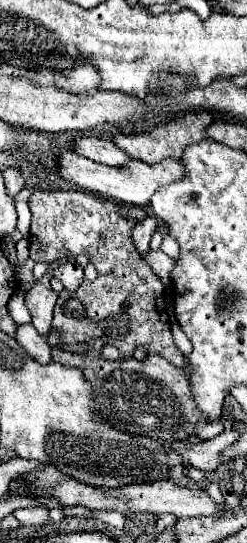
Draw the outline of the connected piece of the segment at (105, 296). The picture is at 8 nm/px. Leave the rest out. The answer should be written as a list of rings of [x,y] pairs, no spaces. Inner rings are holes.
[[[35,189],[33,195],[29,197],[29,207],[31,207],[29,255],[33,261],[50,264],[52,260],[73,259],[72,263],[75,263],[76,257],[85,255],[89,259],[89,264],[94,265],[99,273],[95,281],[83,281],[75,293],[67,289],[59,293],[59,299],[55,303],[53,329],[61,331],[61,341],[73,345],[73,343],[89,343],[93,339],[103,339],[105,345],[115,345],[125,357],[131,357],[135,347],[143,345],[149,355],[161,355],[171,363],[175,363],[177,367],[185,369],[187,367],[185,355],[177,349],[171,337],[169,317],[163,301],[163,283],[147,265],[147,261],[137,253],[131,237],[131,231],[139,221],[133,217],[125,217],[121,213],[119,203],[85,191]]]

